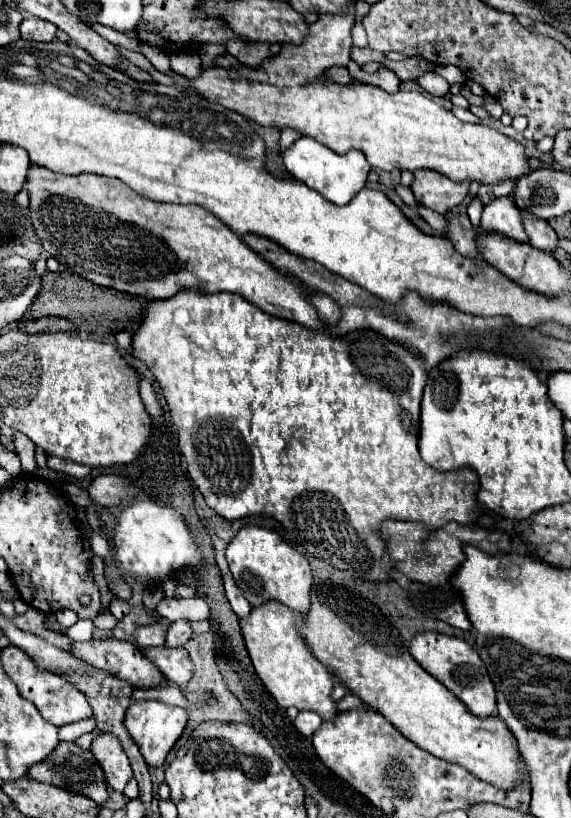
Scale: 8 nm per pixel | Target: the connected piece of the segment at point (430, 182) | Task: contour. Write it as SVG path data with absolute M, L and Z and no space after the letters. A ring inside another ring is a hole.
M417 169L413 175L415 179L411 191L415 201L437 213L449 213L465 199L469 191L469 185L457 185L455 181L449 181L447 177L427 169Z

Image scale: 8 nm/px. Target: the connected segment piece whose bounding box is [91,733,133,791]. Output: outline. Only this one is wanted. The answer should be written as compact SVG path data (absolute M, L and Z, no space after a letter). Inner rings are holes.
M103 733L91 743L91 753L105 771L105 779L109 787L115 791L123 791L127 781L133 777L133 773L125 757L125 751L121 747L121 741L111 733Z

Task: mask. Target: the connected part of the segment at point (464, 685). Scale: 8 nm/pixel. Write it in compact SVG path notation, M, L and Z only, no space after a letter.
M433 631L417 633L409 643L409 653L429 675L433 675L451 693L455 693L473 715L477 717L495 715L495 689L489 679L487 667L477 655L477 651L471 649L463 639L433 633Z

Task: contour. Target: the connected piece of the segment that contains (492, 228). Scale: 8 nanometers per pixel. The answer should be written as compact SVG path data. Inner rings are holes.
M497 197L489 205L485 205L479 229L483 233L499 233L517 243L527 243L521 211L509 197Z

